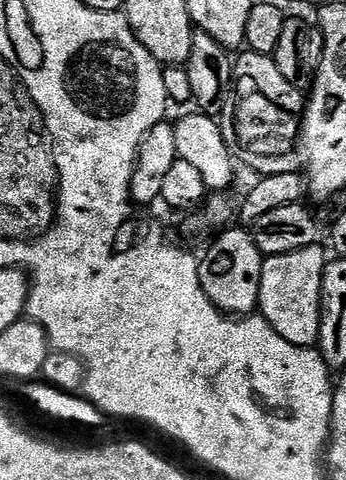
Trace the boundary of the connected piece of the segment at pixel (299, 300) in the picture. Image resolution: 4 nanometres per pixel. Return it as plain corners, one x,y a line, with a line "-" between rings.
321,245
294,253
269,255
261,268
259,311
284,340
297,347
313,347
319,338
322,280
328,256

